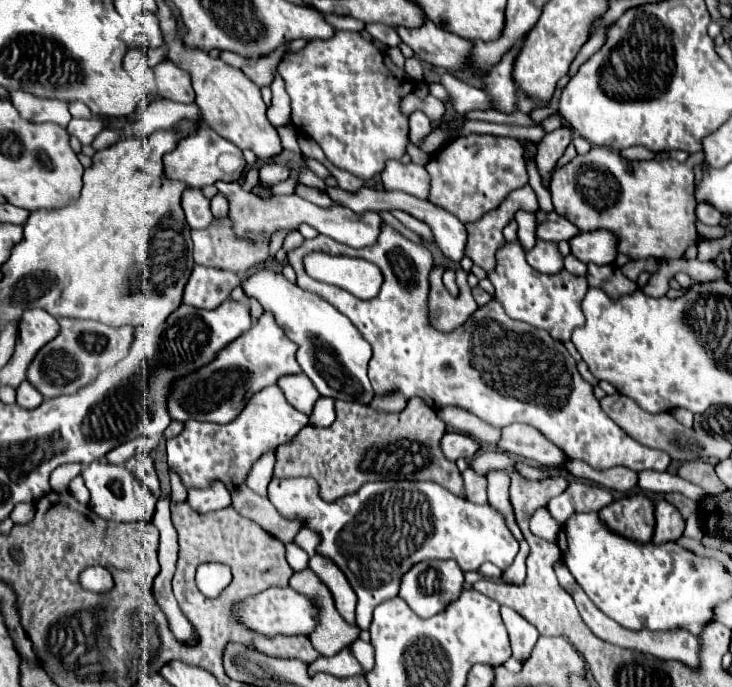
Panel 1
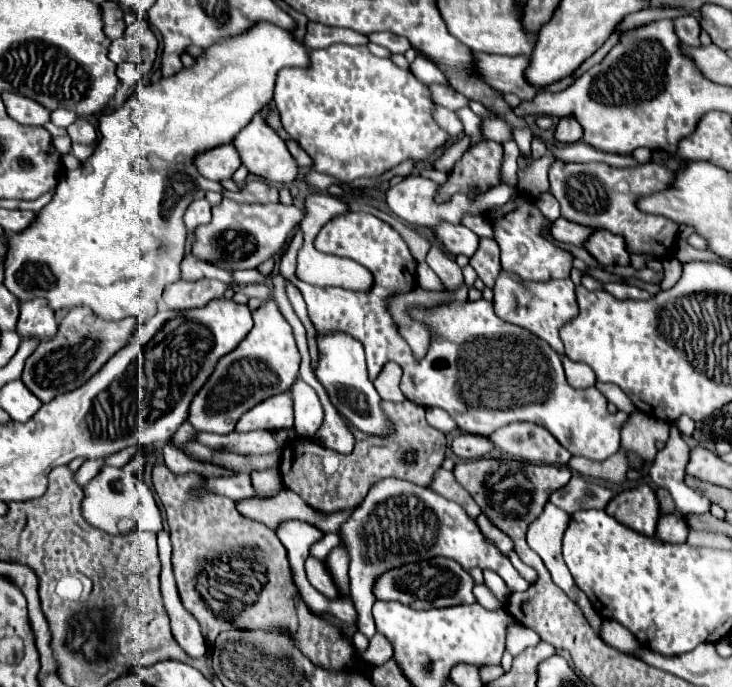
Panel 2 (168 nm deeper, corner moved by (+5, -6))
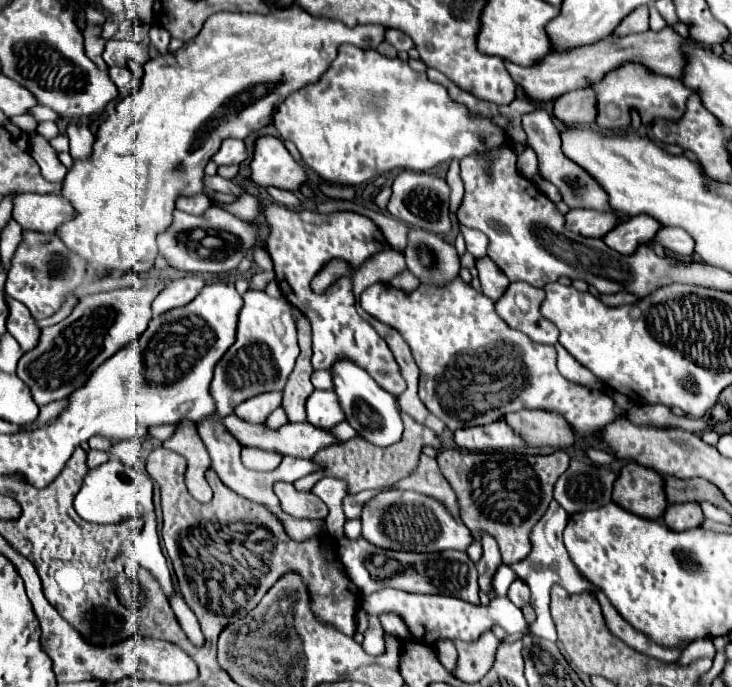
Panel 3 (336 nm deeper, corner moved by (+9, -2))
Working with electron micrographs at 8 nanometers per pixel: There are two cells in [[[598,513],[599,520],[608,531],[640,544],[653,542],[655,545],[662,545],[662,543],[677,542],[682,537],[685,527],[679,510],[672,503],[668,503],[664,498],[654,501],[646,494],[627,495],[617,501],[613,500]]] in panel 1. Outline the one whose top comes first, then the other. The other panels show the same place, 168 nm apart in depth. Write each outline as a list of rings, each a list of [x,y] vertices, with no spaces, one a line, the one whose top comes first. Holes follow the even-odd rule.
[[[627,495],[613,500],[598,513],[608,531],[640,544],[652,542],[655,517],[654,502],[649,495]]]
[[[664,498],[654,501],[655,525],[652,542],[655,545],[677,542],[682,537],[685,522],[679,510]]]

